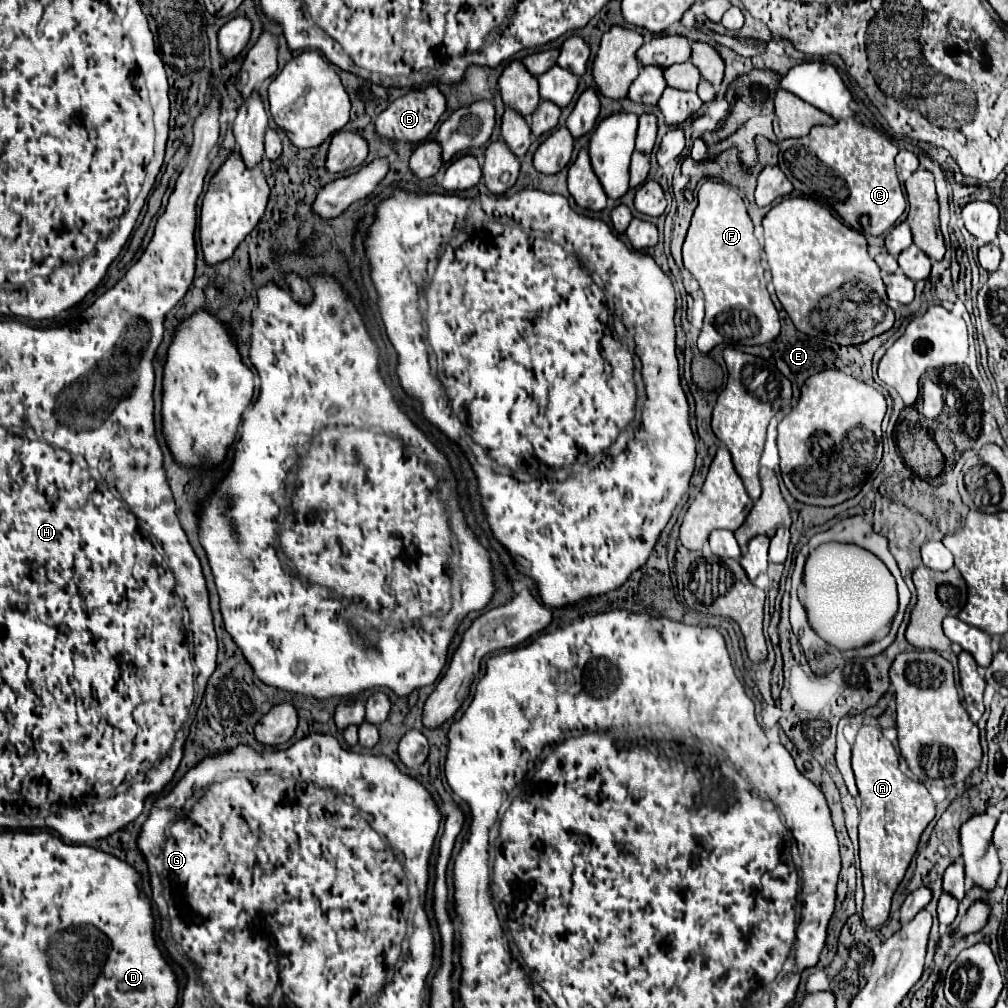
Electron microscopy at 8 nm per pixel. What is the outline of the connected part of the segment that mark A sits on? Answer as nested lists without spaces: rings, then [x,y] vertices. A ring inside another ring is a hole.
[[[865,724],[857,732],[853,744],[853,772],[861,799],[859,856],[865,888],[863,922],[871,928],[879,928],[889,916],[893,892],[911,864],[923,830],[935,818],[935,802],[921,782],[907,778],[899,770],[899,756],[893,744],[875,724]]]

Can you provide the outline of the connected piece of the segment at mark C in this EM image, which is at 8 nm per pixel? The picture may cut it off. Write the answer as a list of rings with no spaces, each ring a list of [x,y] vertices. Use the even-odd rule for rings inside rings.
[[[847,118],[835,126],[813,126],[803,138],[779,142],[779,168],[801,196],[833,208],[857,232],[881,236],[893,228],[907,206],[893,162],[897,152],[897,146],[887,136]]]

